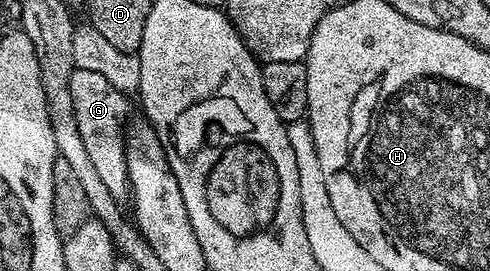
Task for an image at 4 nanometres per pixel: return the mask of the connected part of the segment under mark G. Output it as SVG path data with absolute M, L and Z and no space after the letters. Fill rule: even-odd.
M75 67L72 73L70 88L72 89L72 109L76 109L76 125L80 129L80 138L84 141L84 149L88 153L88 158L92 161L92 166L96 169L100 181L104 181L108 193L112 193L112 197L116 197L120 201L125 200L130 195L130 178L126 168L126 136L124 134L124 128L128 123L126 114L130 111L129 105L126 104L127 96L114 89L107 78L98 73L92 73L91 70L78 67Z

